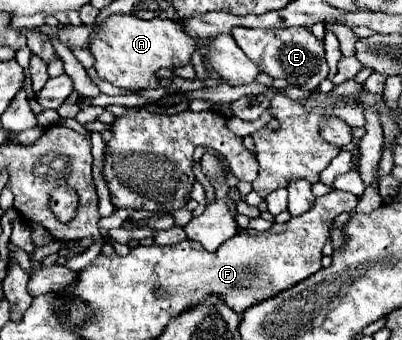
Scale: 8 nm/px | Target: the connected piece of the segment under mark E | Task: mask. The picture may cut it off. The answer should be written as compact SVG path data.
M289 27L289 29L233 29L235 43L243 49L243 53L259 65L259 69L271 77L279 77L289 81L295 87L303 87L315 91L317 85L327 77L327 61L323 51L323 41L317 41L315 35L307 27Z

